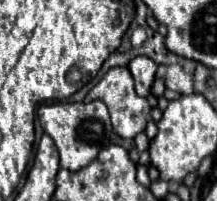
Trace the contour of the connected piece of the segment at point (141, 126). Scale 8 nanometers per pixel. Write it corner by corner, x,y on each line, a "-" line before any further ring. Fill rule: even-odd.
111,68
97,86
89,90
85,102
103,100
109,108
113,130
121,138
135,138
145,130
151,106
133,90
133,76
129,68

